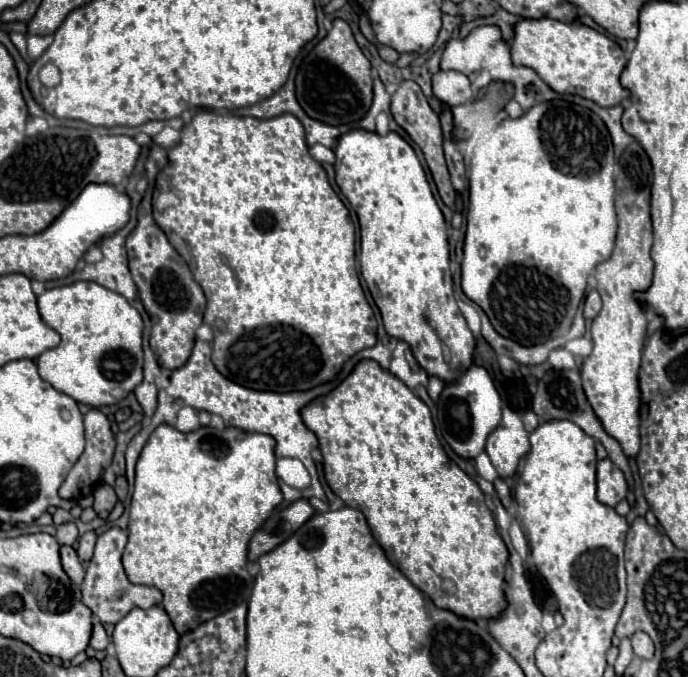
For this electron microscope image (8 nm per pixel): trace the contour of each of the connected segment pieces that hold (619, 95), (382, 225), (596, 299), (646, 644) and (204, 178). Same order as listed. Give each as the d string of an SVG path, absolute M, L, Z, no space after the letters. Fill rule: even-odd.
M549 17L521 19L515 27L511 45L511 59L515 65L527 65L547 81L557 93L583 93L585 99L595 101L599 107L613 107L627 99L629 91L621 87L619 75L627 63L623 49L603 33L573 21L561 23Z
M353 129L339 137L335 145L335 157L335 181L359 217L361 275L371 291L375 305L381 311L385 331L391 337L409 343L419 367L429 377L439 377L445 385L455 383L455 377L459 377L467 365L473 365L475 337L469 331L467 321L453 297L445 219L413 147L393 131L385 137L379 137L377 133Z
M591 289L587 299L585 299L583 315L585 315L585 319L595 319L599 311L601 311L601 297L599 297L599 293L595 289Z
M641 631L635 633L631 637L631 643L633 643L633 651L635 651L637 657L641 657L641 659L651 659L653 657L655 647L653 647L653 641L649 639L647 633L641 633Z
M199 109L191 121L181 129L181 139L175 147L169 149L169 163L159 171L155 179L155 191L163 196L173 196L173 205L169 207L153 207L155 223L167 235L169 243L175 251L183 257L189 265L195 281L201 285L207 297L205 309L205 323L213 329L213 365L219 369L221 375L227 379L259 389L259 391L277 391L283 389L311 389L325 381L337 377L341 365L353 357L357 351L365 347L373 347L377 337L377 321L375 315L365 299L361 289L357 269L355 269L355 227L349 217L347 207L339 199L339 195L329 185L327 173L319 161L309 155L309 147L305 143L305 133L301 133L301 123L295 115L279 115L271 119L257 119L257 117L239 117L239 115L217 115L209 109Z

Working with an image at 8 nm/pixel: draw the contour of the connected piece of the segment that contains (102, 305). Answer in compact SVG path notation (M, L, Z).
M79 281L63 287L55 287L45 291L37 297L39 313L43 321L61 335L61 343L55 349L47 349L37 357L39 375L51 383L57 391L73 397L77 403L103 407L113 405L127 397L143 379L143 349L141 349L141 335L143 335L143 321L135 307L129 301L91 281Z

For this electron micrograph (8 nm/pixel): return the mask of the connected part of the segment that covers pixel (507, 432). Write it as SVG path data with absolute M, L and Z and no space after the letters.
M505 409L499 427L489 435L485 447L485 453L489 455L501 479L513 477L517 473L519 461L527 455L527 449L529 433L525 431L519 415L511 409Z

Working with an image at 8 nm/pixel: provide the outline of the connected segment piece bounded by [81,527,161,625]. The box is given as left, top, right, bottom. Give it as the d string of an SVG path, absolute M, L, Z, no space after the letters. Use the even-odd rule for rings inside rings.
M111 527L105 533L99 535L95 553L91 561L87 563L85 579L81 583L81 595L83 595L83 605L87 605L93 615L99 617L101 623L119 623L131 609L149 609L153 605L161 603L161 591L149 585L135 585L127 579L123 565L121 565L121 555L127 545L127 533L119 527Z

